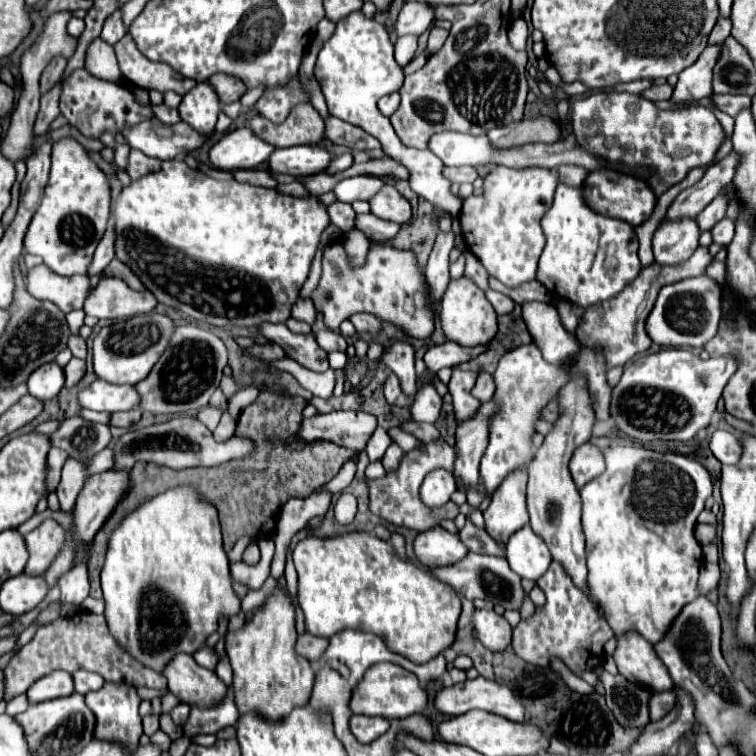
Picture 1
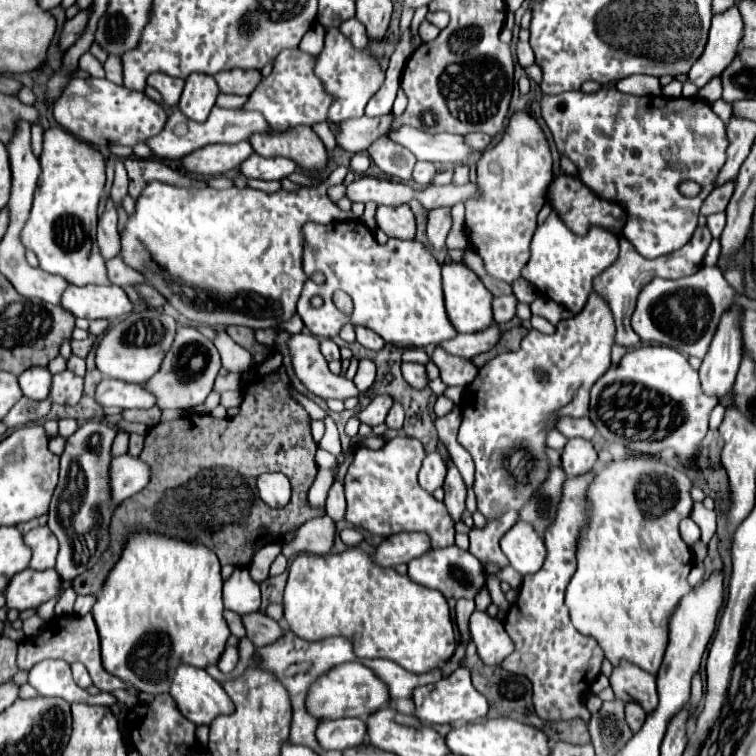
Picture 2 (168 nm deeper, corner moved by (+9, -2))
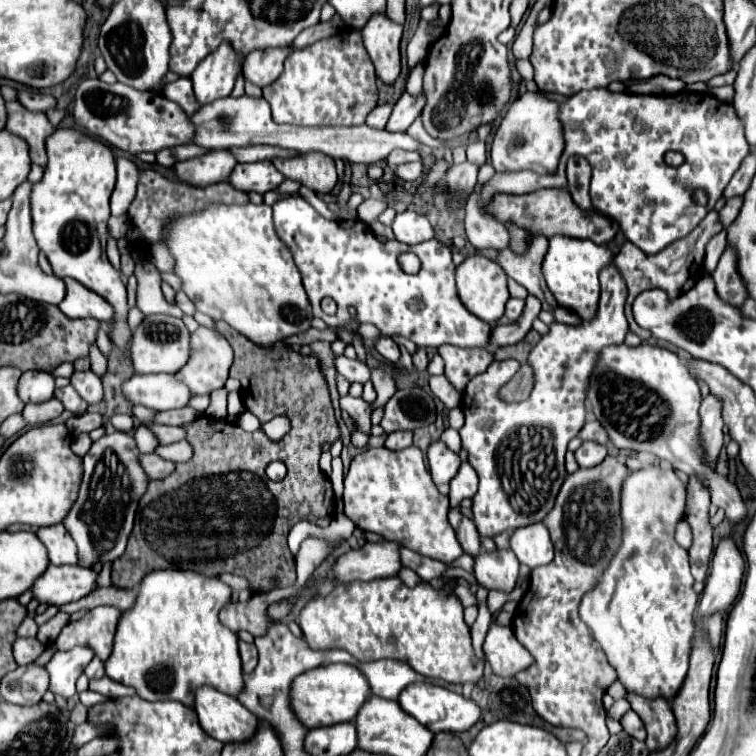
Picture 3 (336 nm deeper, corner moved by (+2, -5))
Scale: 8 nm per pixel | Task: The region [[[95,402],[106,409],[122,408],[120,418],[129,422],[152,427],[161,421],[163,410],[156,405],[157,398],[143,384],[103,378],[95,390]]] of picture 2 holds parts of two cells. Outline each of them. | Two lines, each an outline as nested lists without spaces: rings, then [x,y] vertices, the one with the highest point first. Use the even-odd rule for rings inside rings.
[[[103,378],[95,390],[95,402],[106,409],[148,409],[156,405],[157,398],[143,384]]]
[[[158,405],[148,409],[123,409],[120,418],[129,422],[140,422],[148,427],[152,427],[160,423],[162,411]]]

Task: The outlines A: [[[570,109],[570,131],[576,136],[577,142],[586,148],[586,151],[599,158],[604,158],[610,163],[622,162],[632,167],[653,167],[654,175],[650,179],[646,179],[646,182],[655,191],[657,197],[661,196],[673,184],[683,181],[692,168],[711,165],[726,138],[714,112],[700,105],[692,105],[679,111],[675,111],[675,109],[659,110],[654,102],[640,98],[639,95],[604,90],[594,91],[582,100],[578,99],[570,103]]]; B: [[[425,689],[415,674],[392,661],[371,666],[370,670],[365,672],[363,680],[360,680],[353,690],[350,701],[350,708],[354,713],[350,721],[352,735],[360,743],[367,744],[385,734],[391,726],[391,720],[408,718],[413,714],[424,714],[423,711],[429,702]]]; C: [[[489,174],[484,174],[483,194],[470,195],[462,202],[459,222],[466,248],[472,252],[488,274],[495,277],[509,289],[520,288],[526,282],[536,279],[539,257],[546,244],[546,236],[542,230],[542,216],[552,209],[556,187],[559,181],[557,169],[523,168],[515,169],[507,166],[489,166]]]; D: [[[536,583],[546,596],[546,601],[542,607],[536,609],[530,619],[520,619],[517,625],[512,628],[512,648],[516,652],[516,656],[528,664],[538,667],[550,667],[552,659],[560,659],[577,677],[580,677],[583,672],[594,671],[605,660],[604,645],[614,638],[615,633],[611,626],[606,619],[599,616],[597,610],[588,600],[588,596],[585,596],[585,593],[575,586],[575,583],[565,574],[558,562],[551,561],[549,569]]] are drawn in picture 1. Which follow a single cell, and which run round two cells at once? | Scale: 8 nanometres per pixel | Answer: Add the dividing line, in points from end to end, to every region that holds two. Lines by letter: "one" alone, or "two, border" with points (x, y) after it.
A: one
B: two, border (354, 715), (379, 715), (386, 717), (390, 721)
C: one
D: one

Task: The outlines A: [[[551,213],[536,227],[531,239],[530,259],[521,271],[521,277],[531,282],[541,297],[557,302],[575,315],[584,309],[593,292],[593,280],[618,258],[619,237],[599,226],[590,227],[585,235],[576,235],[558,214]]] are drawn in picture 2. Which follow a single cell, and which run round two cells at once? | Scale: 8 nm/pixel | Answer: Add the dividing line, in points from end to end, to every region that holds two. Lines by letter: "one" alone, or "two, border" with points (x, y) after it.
A: one

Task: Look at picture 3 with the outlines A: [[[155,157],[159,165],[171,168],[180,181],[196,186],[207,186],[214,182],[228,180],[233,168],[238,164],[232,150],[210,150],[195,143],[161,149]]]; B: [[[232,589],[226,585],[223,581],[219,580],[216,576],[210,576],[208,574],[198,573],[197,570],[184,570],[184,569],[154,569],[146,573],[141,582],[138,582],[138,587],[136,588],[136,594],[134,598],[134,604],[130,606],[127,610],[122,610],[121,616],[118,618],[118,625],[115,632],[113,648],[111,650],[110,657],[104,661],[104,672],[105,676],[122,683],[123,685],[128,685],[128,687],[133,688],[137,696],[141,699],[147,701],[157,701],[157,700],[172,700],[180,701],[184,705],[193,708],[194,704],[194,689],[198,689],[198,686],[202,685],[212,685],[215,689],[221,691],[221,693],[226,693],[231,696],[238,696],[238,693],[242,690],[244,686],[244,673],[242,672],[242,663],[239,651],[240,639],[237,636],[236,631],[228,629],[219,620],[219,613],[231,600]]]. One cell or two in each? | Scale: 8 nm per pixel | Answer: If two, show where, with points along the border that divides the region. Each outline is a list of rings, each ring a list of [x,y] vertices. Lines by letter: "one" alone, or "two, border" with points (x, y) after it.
A: two, border (209, 151), (180, 160), (173, 166)
B: one

